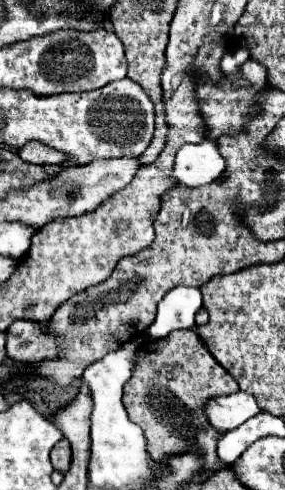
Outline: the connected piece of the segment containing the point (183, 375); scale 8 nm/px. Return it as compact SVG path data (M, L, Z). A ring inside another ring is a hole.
M171 331L165 339L147 341L137 349L135 373L125 385L123 405L133 423L137 423L149 441L151 459L167 467L167 459L183 453L201 455L201 473L227 469L217 459L217 441L221 433L209 425L205 415L205 403L211 397L231 395L239 391L237 381L217 363L201 337L191 331Z

